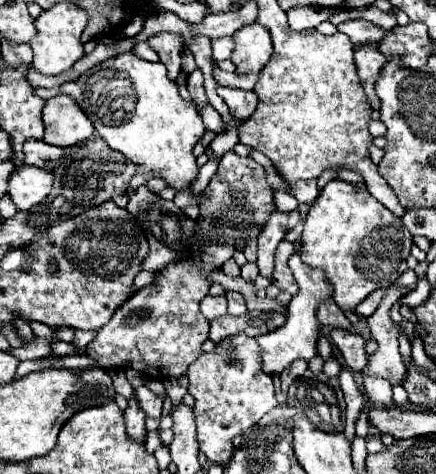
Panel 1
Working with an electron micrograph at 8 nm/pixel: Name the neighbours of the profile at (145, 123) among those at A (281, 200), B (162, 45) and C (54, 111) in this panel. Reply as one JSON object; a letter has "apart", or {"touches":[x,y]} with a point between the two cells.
{"A":"apart","B":{"touches":[166,71]},"C":{"touches":[78,107]}}

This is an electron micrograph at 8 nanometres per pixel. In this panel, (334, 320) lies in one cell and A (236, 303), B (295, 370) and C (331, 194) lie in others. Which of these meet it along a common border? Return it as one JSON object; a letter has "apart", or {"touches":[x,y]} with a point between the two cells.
{"A":"apart","B":"apart","C":{"touches":[337,305]}}

